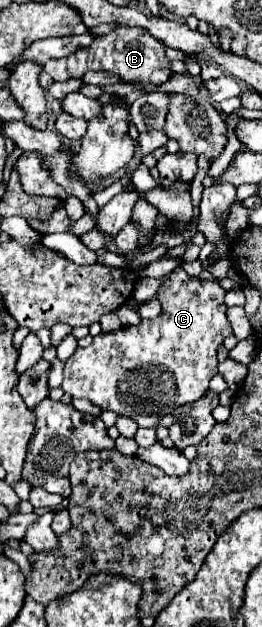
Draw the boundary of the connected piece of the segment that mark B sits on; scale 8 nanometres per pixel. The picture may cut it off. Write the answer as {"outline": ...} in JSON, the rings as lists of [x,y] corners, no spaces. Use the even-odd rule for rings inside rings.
{"outline":[[[116,27],[108,35],[96,37],[94,43],[86,49],[76,51],[74,55],[62,57],[62,59],[52,59],[44,63],[44,71],[54,79],[54,81],[68,81],[72,77],[82,77],[86,71],[112,71],[120,75],[122,81],[126,83],[164,83],[170,79],[170,59],[166,57],[166,45],[158,43],[158,39],[150,39],[142,27]]]}

